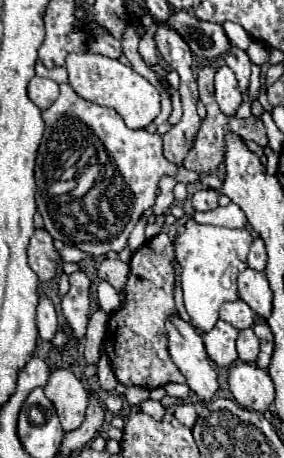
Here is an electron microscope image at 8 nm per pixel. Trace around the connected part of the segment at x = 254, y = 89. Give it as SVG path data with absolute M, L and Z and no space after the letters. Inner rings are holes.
M252 65L252 77L250 77L250 103L258 97L260 91L260 67Z

